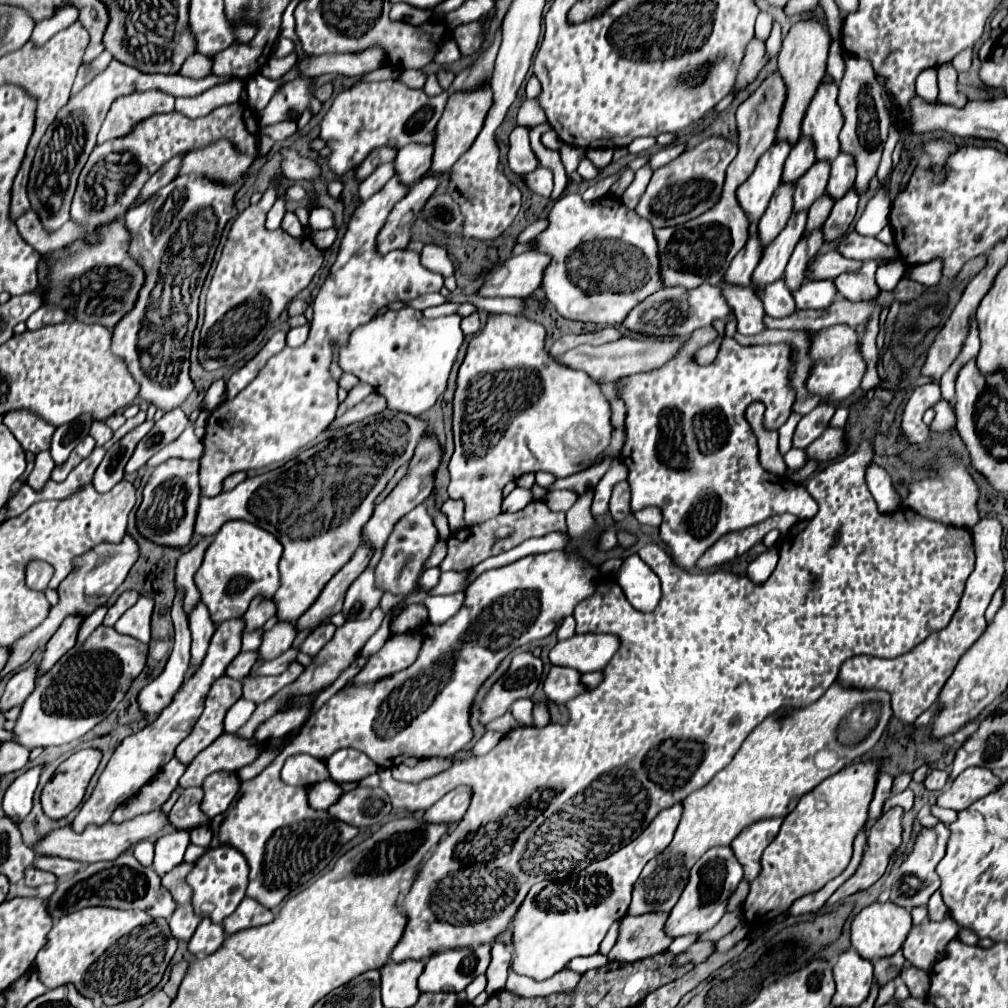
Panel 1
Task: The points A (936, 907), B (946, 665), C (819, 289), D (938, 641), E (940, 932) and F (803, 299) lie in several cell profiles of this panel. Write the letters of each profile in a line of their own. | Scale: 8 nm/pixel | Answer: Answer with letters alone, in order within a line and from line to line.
A
B D
C F
E

